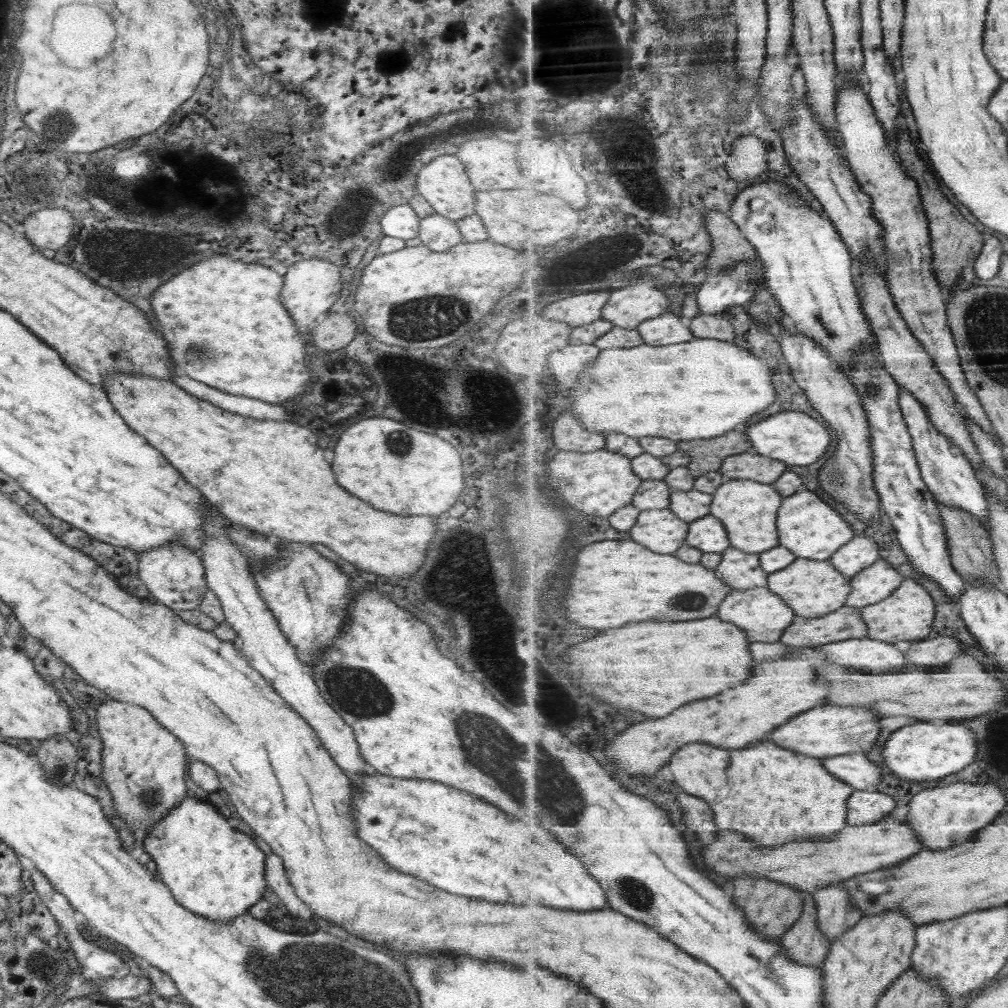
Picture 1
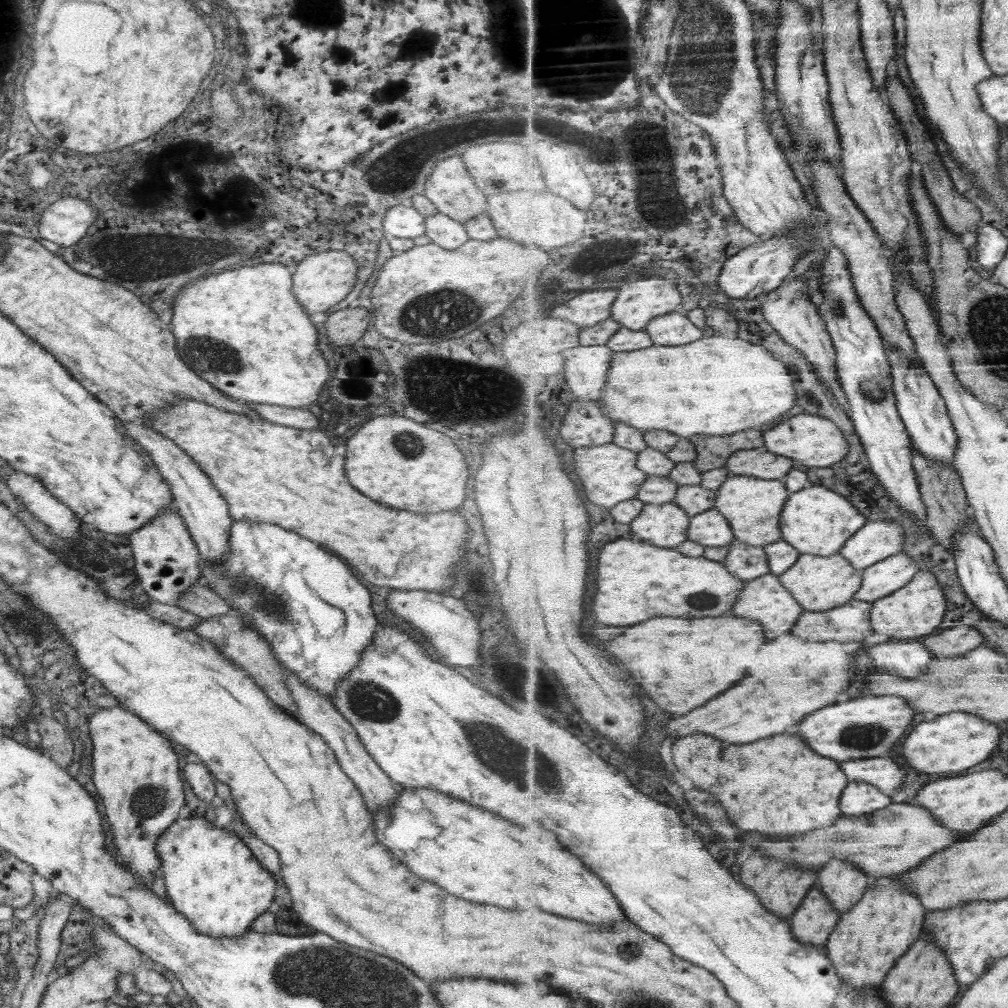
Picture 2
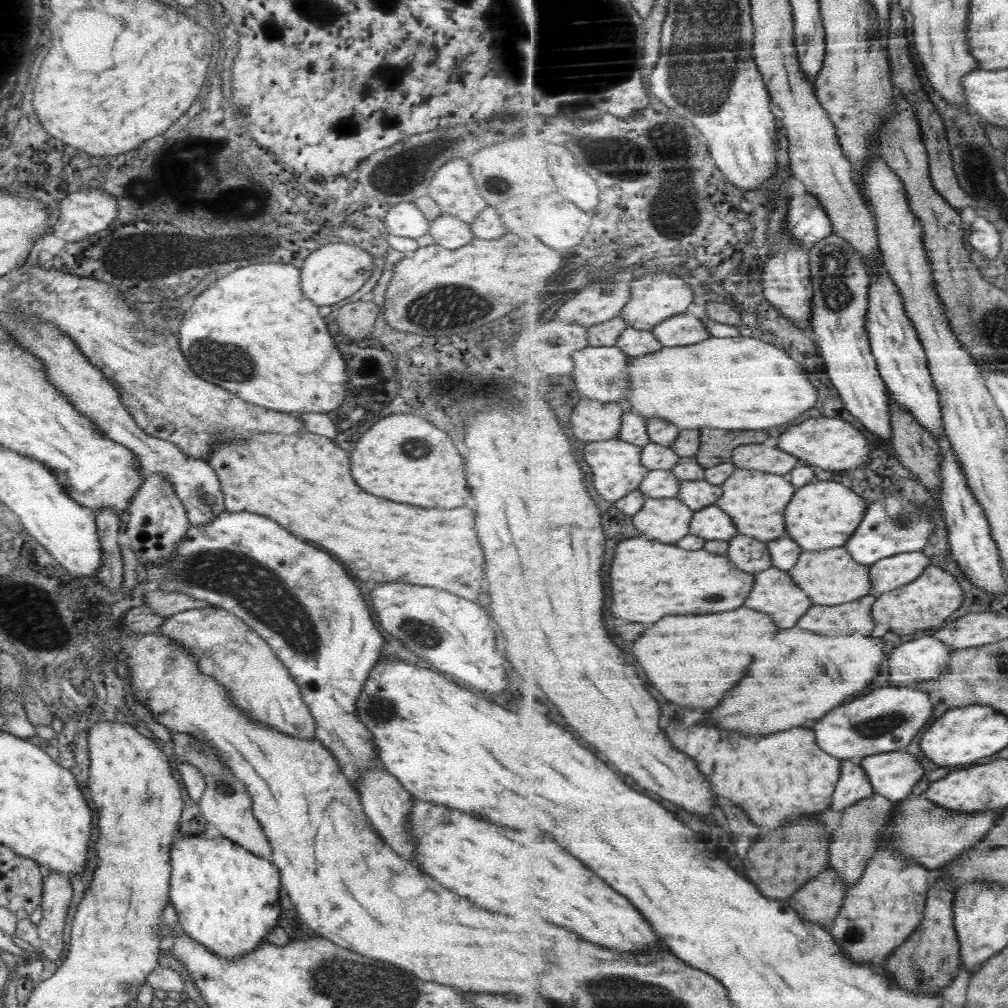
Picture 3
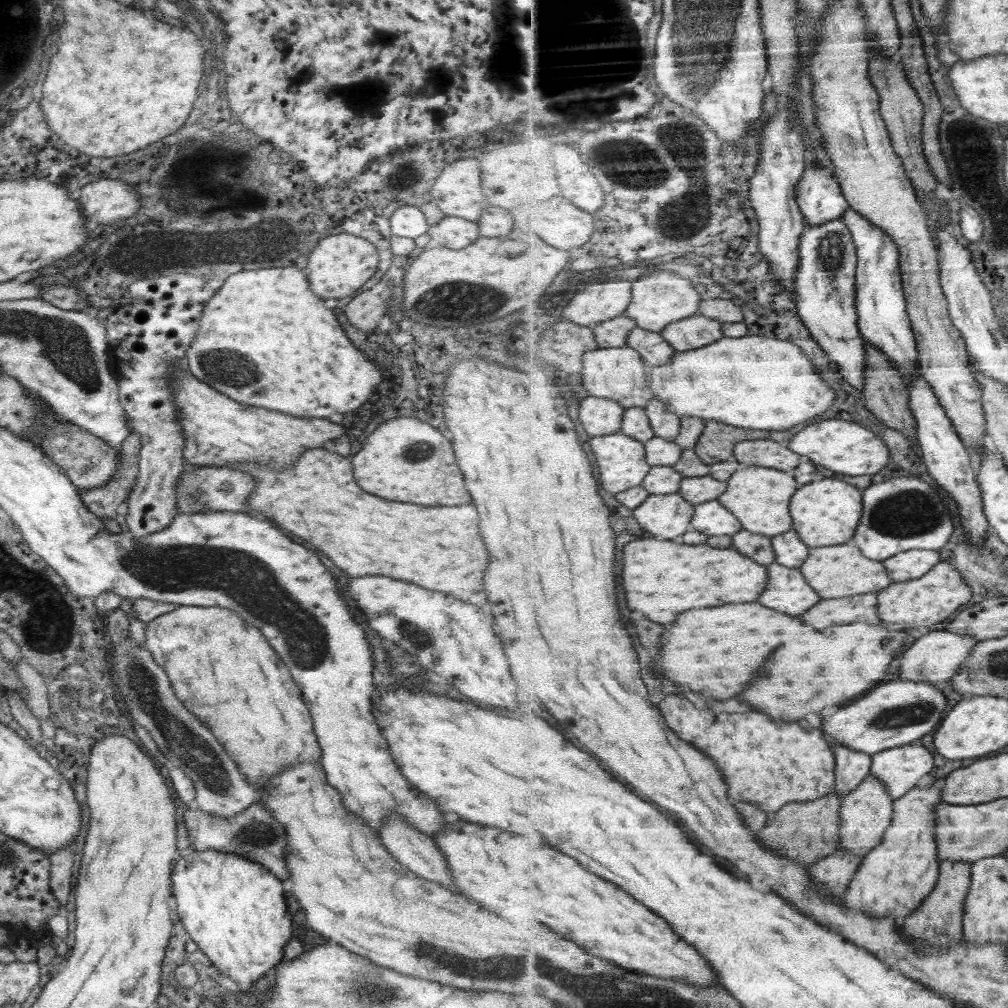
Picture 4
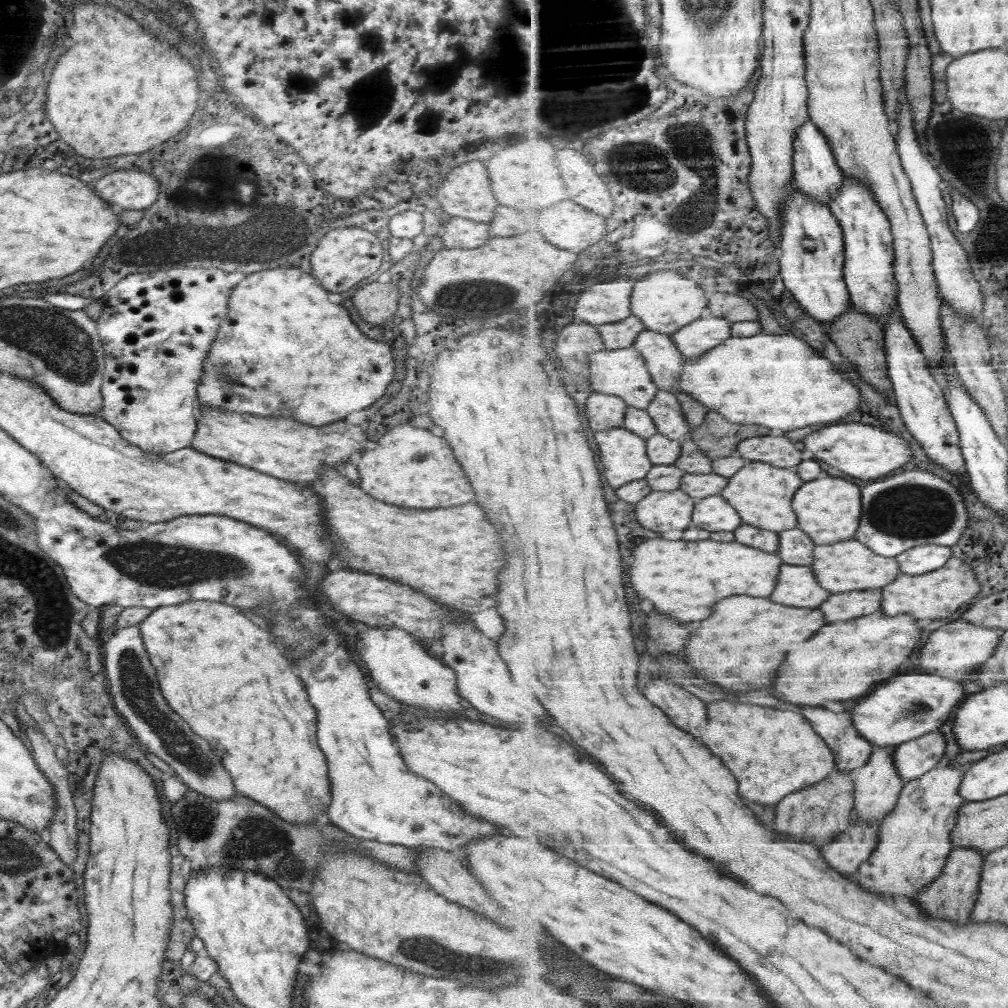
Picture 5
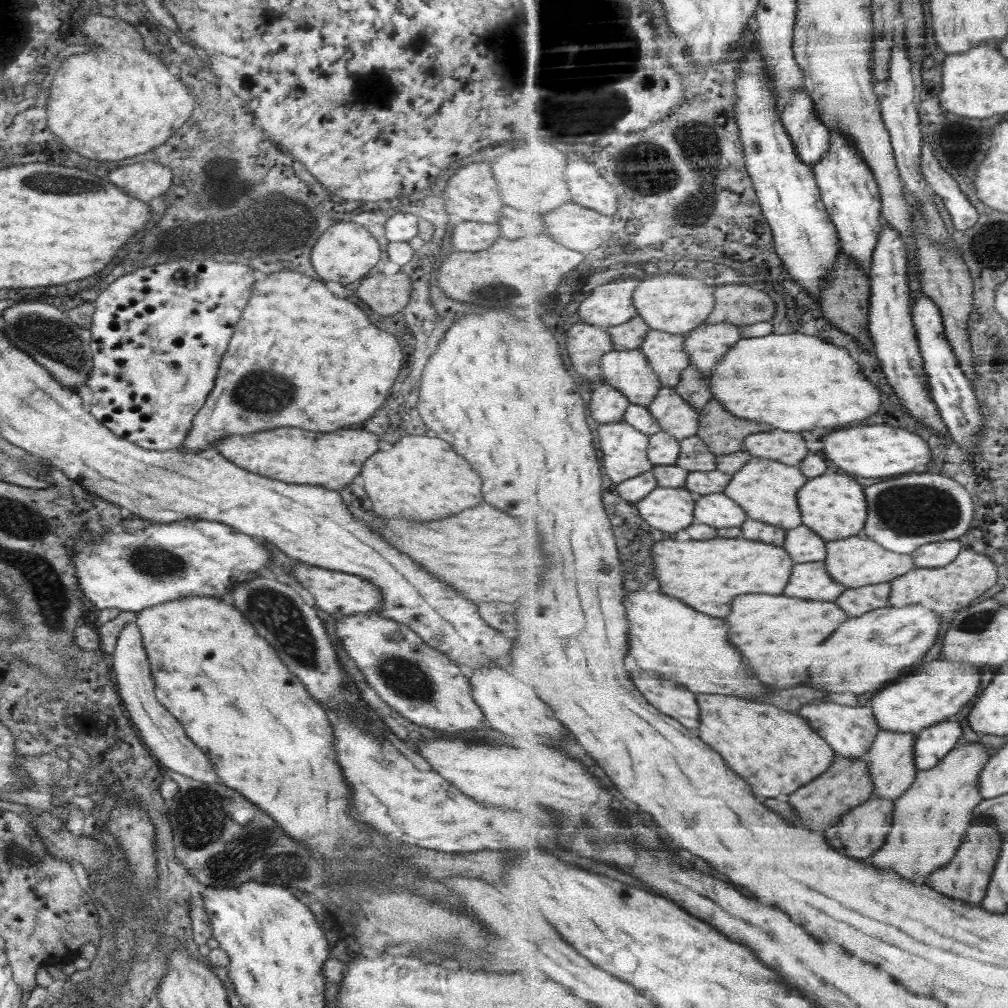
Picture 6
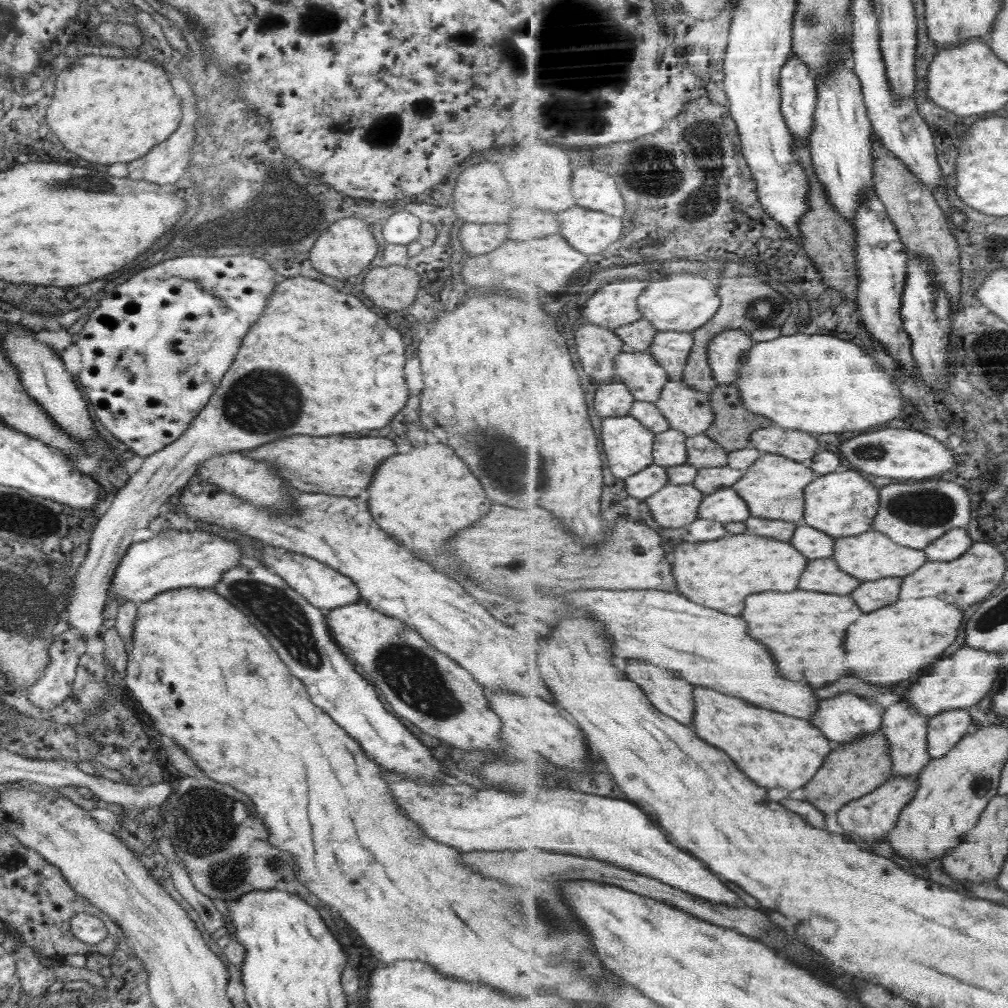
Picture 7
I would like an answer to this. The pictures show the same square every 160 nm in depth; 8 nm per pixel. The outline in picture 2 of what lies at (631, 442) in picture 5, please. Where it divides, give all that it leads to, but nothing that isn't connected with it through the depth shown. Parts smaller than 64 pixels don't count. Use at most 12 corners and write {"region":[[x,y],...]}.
{"region":[[616,443],[570,452],[589,500],[613,509],[650,474]]}

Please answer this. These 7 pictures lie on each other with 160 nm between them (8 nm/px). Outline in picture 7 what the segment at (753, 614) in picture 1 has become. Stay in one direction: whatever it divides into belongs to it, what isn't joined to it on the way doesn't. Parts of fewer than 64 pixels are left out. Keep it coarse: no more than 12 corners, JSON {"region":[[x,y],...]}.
{"region":[[830,557],[811,561],[799,589],[844,596],[864,580]]}

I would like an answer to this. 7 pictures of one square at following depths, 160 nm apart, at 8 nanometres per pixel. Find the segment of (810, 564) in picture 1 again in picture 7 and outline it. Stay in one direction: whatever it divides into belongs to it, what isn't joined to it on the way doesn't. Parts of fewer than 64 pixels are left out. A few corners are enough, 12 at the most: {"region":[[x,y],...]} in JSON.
{"region":[[870,530],[839,538],[844,572],[860,580],[907,577],[931,561],[925,549]]}

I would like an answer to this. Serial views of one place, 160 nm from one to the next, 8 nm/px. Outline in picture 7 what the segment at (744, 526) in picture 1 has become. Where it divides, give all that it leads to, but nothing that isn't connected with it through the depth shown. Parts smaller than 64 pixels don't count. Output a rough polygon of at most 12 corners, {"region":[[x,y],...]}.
{"region":[[764,453],[733,487],[758,518],[803,523],[819,477]]}

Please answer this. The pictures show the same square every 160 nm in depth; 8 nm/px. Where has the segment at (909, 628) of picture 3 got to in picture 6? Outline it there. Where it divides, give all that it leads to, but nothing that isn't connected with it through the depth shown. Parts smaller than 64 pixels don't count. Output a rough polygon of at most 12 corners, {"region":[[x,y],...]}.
{"region":[[990,556],[892,581],[891,606],[956,615],[999,582]]}

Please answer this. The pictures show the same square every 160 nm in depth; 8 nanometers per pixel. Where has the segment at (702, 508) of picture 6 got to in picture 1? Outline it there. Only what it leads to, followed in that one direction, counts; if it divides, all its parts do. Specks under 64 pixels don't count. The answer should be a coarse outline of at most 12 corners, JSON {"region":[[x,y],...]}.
{"region":[[710,514],[691,523],[687,544],[705,553],[732,548],[727,525]]}

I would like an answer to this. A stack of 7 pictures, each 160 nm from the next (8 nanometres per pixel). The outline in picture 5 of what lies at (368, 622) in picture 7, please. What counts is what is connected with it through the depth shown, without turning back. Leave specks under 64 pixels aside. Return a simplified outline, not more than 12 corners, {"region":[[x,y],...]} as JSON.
{"region":[[402,628],[356,642],[373,686],[426,712],[460,712],[457,675]]}

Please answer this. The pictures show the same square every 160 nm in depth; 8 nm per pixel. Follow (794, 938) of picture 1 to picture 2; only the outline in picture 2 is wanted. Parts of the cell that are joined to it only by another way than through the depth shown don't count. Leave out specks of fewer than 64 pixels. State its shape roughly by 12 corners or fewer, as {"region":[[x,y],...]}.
{"region":[[813,888],[792,918],[806,945],[826,947],[842,919]]}

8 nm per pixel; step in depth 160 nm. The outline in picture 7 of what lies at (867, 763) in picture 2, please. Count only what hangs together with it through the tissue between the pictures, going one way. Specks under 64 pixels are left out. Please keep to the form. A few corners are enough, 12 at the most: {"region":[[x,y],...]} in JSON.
{"region":[[970,710],[934,716],[932,758],[944,758],[976,724]]}

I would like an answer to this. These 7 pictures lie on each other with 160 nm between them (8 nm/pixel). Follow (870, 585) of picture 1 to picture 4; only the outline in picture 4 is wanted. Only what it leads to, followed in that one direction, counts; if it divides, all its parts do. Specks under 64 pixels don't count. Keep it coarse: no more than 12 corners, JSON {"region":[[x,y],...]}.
{"region":[[908,550],[883,561],[894,583],[922,578],[940,551]]}

